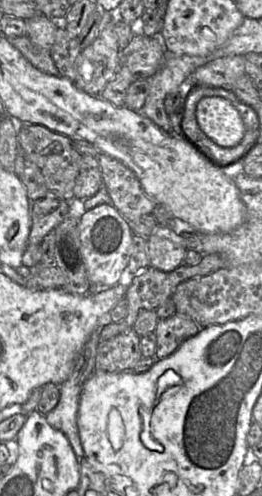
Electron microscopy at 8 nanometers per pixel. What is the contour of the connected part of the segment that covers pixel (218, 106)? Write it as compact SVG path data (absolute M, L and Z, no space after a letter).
M202 98L197 104L196 118L203 132L222 147L235 147L244 137L245 125L242 117L226 98Z

